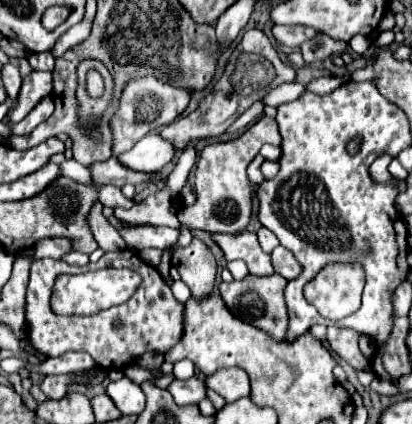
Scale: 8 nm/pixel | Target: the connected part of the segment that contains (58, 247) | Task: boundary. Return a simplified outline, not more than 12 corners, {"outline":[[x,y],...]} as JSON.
{"outline":[[65,237],[41,239],[35,243],[35,257],[61,259],[71,253]]}

